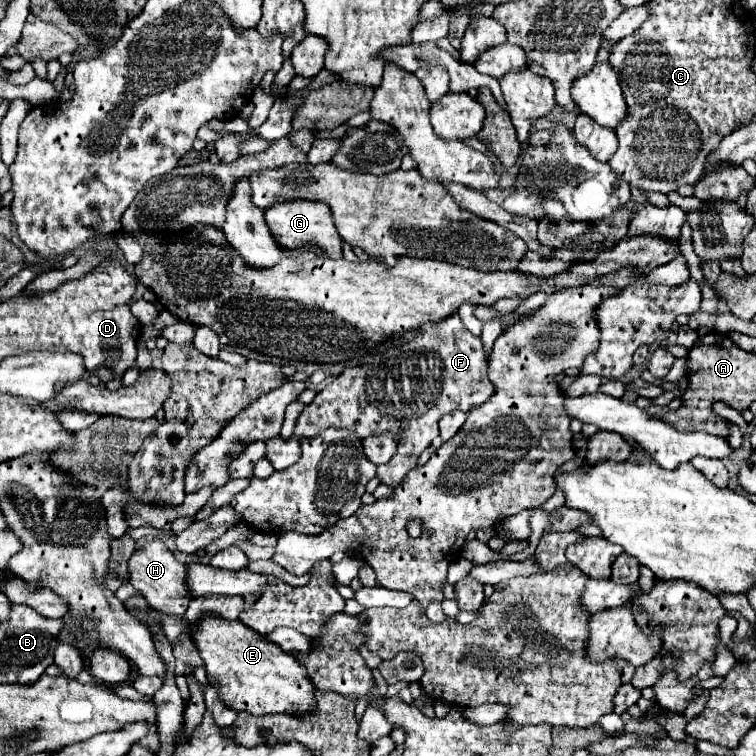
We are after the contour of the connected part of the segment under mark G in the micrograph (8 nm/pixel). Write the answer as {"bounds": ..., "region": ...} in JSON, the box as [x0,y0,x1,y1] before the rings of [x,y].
{"bounds":[264,201,342,257],"region":[[[280,201],[264,209],[264,219],[270,231],[274,233],[274,239],[284,245],[286,249],[300,249],[300,247],[320,247],[328,257],[342,257],[342,241],[334,227],[334,221],[330,217],[330,207],[326,203],[316,201]]]}

